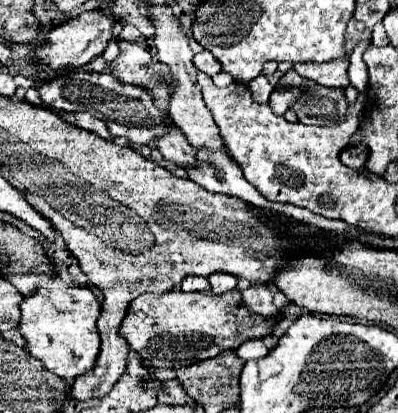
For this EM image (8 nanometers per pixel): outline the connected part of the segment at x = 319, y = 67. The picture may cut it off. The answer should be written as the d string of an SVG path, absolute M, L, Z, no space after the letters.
M335 59L329 63L301 63L295 65L293 69L301 75L307 77L323 87L349 87L349 77L347 77L347 67L349 59Z

